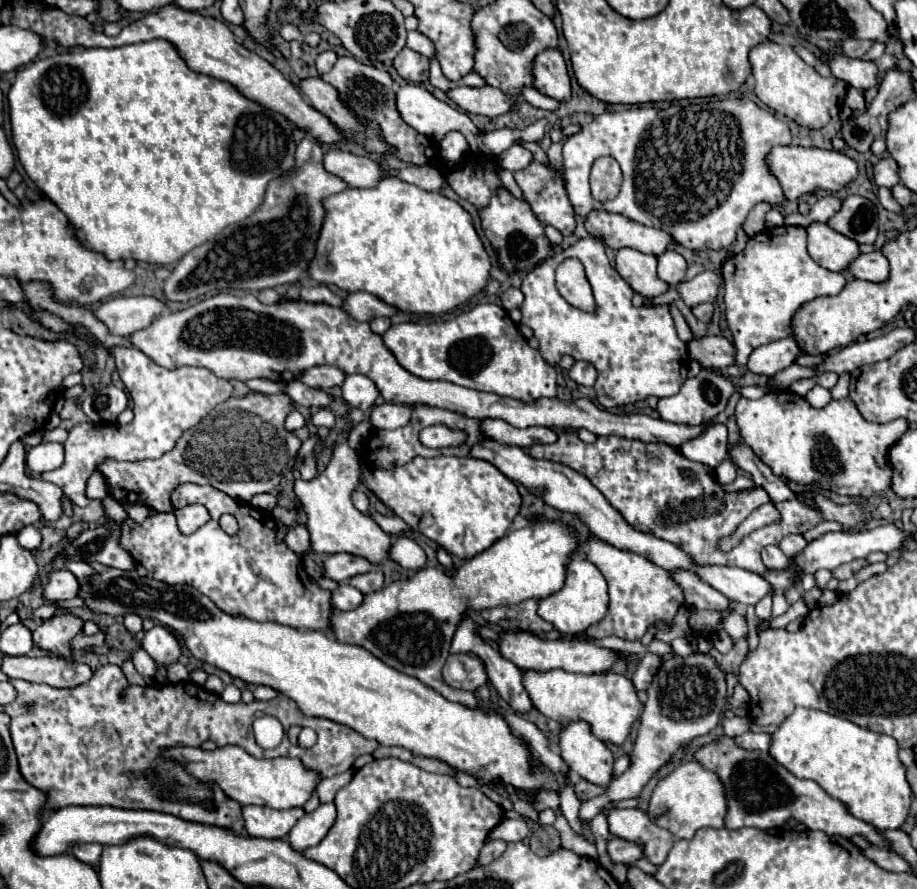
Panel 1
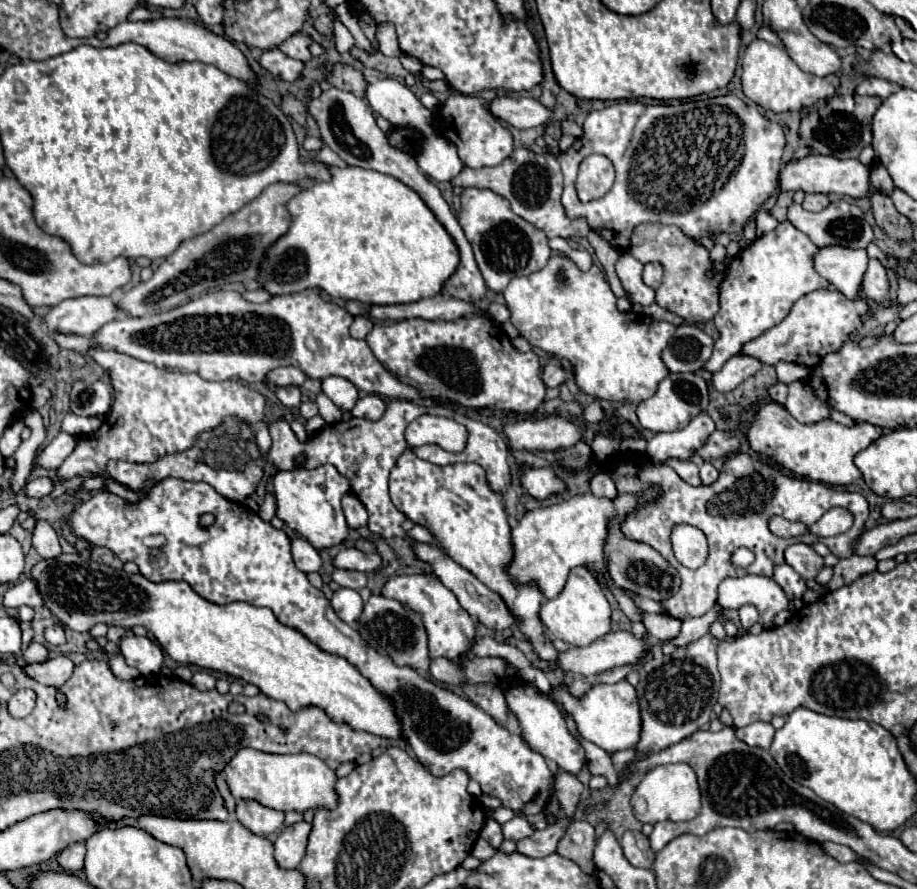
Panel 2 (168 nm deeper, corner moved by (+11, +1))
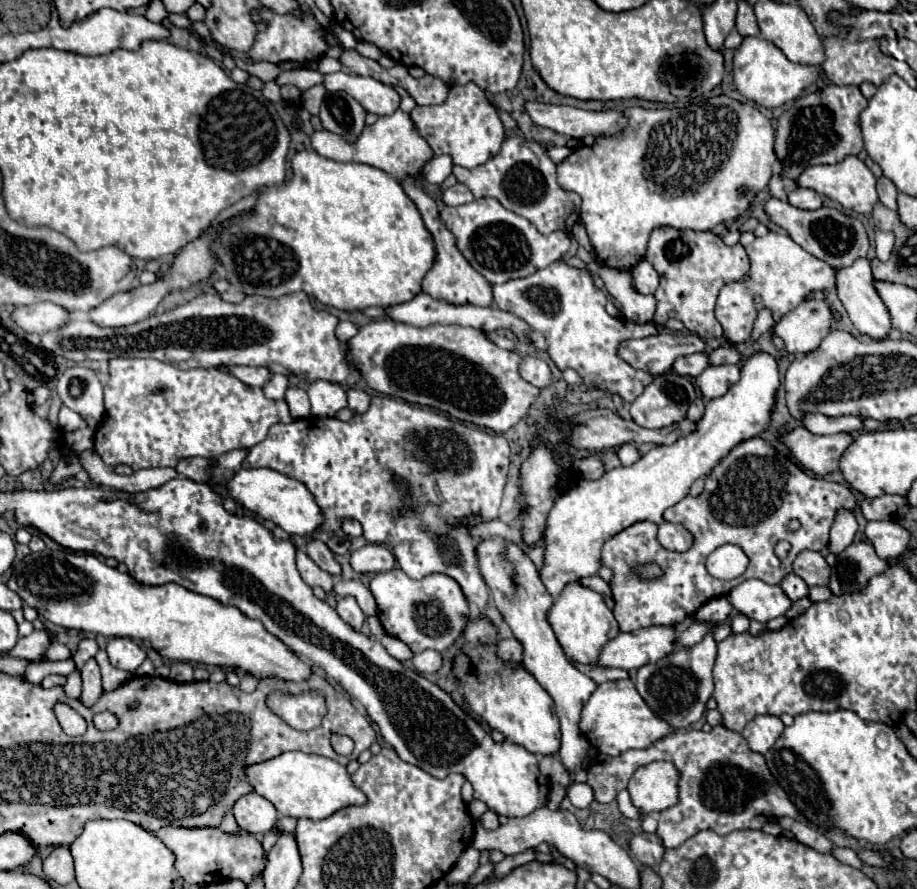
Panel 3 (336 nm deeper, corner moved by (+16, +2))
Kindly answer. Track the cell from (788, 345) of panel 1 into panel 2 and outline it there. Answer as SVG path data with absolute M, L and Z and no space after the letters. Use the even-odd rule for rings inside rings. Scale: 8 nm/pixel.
M735 354L725 362L725 366L713 374L713 384L719 392L729 392L737 388L745 378L753 376L763 364L757 358L749 358L747 354Z

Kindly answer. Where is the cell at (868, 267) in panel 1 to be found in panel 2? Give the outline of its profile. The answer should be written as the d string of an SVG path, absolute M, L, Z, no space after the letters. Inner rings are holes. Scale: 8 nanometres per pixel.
M869 258L869 266L865 270L865 278L861 282L861 290L867 298L877 304L887 304L889 294L889 278L885 266L877 258Z

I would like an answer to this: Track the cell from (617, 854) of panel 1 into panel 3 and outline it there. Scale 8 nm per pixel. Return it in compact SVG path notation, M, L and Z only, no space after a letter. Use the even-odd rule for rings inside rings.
M640 833L634 835L630 841L630 849L636 855L640 865L648 865L648 867L658 867L662 857L664 857L664 843L660 841L658 835L650 835L650 833Z

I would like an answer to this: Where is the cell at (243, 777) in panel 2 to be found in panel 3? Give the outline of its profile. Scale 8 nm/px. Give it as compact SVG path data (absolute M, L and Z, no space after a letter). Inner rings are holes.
M288 751L270 761L246 767L248 781L254 785L254 791L274 803L280 815L294 819L312 819L320 821L348 805L364 805L364 793L352 783L350 773L338 761L320 755L306 755L302 751Z

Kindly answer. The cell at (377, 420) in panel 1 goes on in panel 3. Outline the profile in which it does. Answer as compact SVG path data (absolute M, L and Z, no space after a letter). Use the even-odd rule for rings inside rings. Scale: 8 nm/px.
M348 389L346 397L348 397L348 409L352 413L364 413L370 407L370 395L364 393L362 389Z

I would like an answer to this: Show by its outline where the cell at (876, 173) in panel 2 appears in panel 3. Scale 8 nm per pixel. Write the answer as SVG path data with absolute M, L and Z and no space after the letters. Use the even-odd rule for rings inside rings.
M880 177L880 179L878 179L878 197L880 197L880 201L882 201L888 209L896 209L898 189L896 189L896 185L894 185L888 177Z

